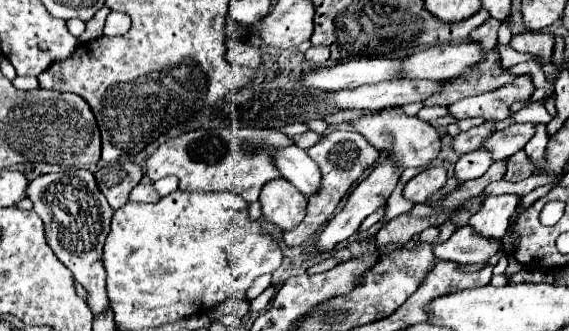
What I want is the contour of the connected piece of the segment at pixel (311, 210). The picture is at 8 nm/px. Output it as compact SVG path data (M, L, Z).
M327 131L325 137L315 147L307 149L307 153L323 173L323 189L319 189L315 197L309 197L305 219L295 229L283 233L283 241L287 247L297 247L313 239L317 231L323 227L323 223L327 223L333 217L339 201L349 191L349 187L353 187L355 181L363 175L363 171L377 161L377 149L361 133L355 133L355 131Z

